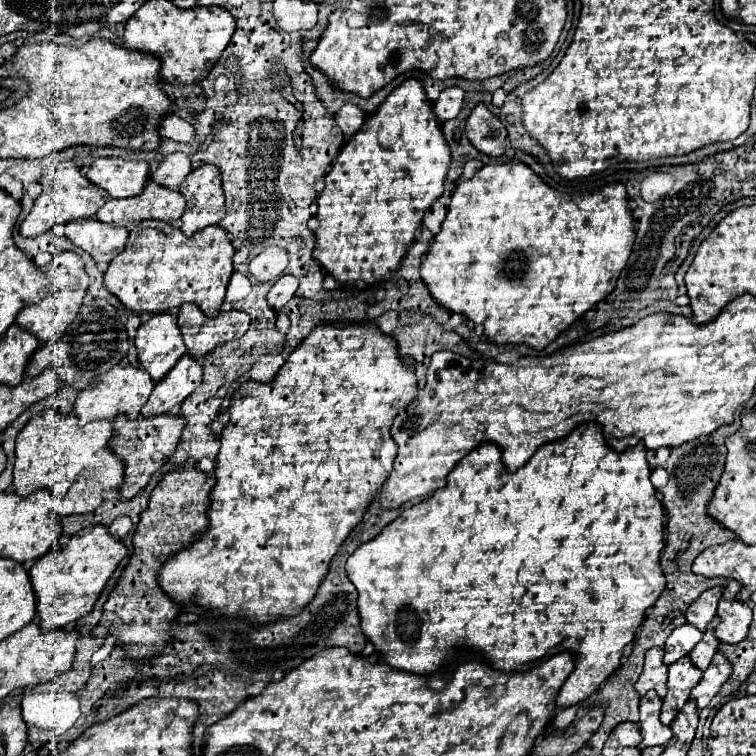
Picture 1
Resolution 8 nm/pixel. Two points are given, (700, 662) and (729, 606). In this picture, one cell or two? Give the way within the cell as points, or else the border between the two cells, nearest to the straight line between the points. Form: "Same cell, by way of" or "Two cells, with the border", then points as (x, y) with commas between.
Two cells, with the border (717, 615), (720, 617), (720, 623), (718, 624), (718, 626), (716, 626), (716, 628), (714, 628), (714, 636), (716, 636), (716, 638), (721, 643)

